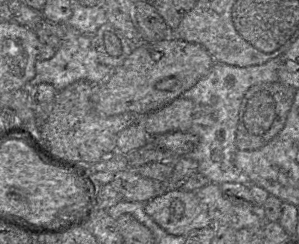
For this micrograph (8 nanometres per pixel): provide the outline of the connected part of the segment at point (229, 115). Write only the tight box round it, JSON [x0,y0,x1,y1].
[181,56,281,191]

